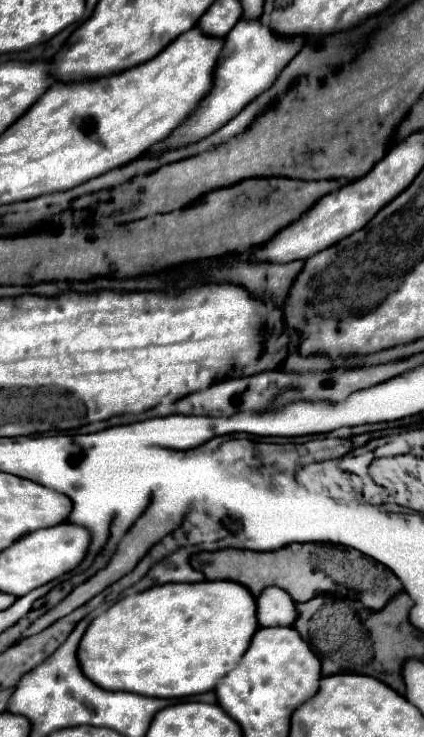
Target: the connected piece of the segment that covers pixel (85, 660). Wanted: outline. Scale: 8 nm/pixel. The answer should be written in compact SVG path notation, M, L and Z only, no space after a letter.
M234 581L166 583L122 597L110 609L96 615L80 639L76 657L84 675L108 691L130 691L148 697L186 697L214 689L240 661L256 629L256 599L246 587Z

